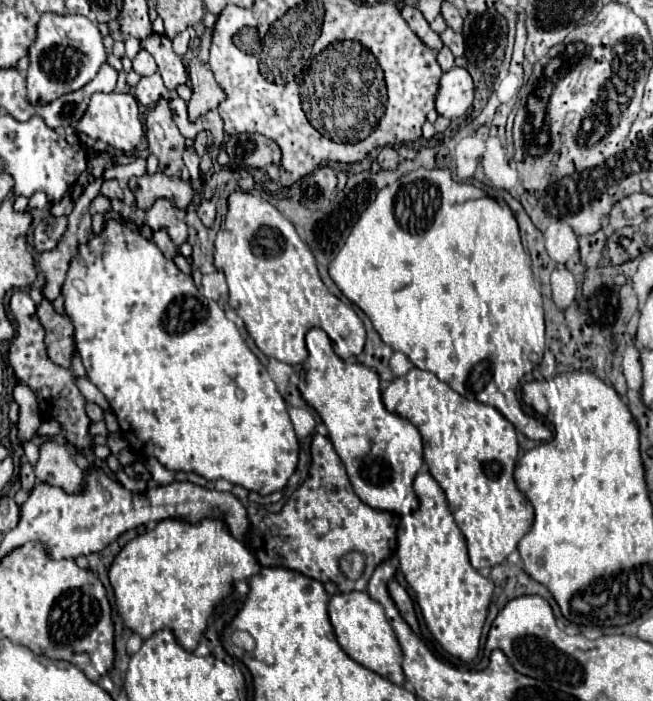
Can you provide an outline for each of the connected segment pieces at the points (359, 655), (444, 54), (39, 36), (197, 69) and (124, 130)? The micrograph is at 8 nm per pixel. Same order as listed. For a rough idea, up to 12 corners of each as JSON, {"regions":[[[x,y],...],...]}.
{"regions":[[[334,593],[328,615],[340,647],[404,685],[402,649],[368,593]],[[448,47],[438,51],[442,71],[454,67],[454,55]],[[44,13],[28,47],[28,101],[52,103],[106,61],[88,17]],[[204,29],[200,65],[190,65],[190,121],[218,107],[226,93],[208,63],[212,29]],[[94,93],[76,131],[132,151],[144,135],[130,93]]]}

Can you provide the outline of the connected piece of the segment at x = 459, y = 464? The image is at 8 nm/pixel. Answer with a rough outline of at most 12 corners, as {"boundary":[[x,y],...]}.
{"boundary":[[412,367],[382,393],[420,431],[472,567],[528,533],[514,425]]}

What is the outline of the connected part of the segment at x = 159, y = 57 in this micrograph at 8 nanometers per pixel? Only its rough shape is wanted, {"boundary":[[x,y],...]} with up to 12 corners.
{"boundary":[[152,33],[140,45],[154,57],[168,89],[188,81],[182,57],[166,35]]}

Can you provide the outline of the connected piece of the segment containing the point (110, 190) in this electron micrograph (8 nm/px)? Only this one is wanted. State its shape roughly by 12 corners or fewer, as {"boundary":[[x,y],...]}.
{"boundary":[[116,179],[104,181],[102,195],[108,199],[122,199],[122,189]]}

